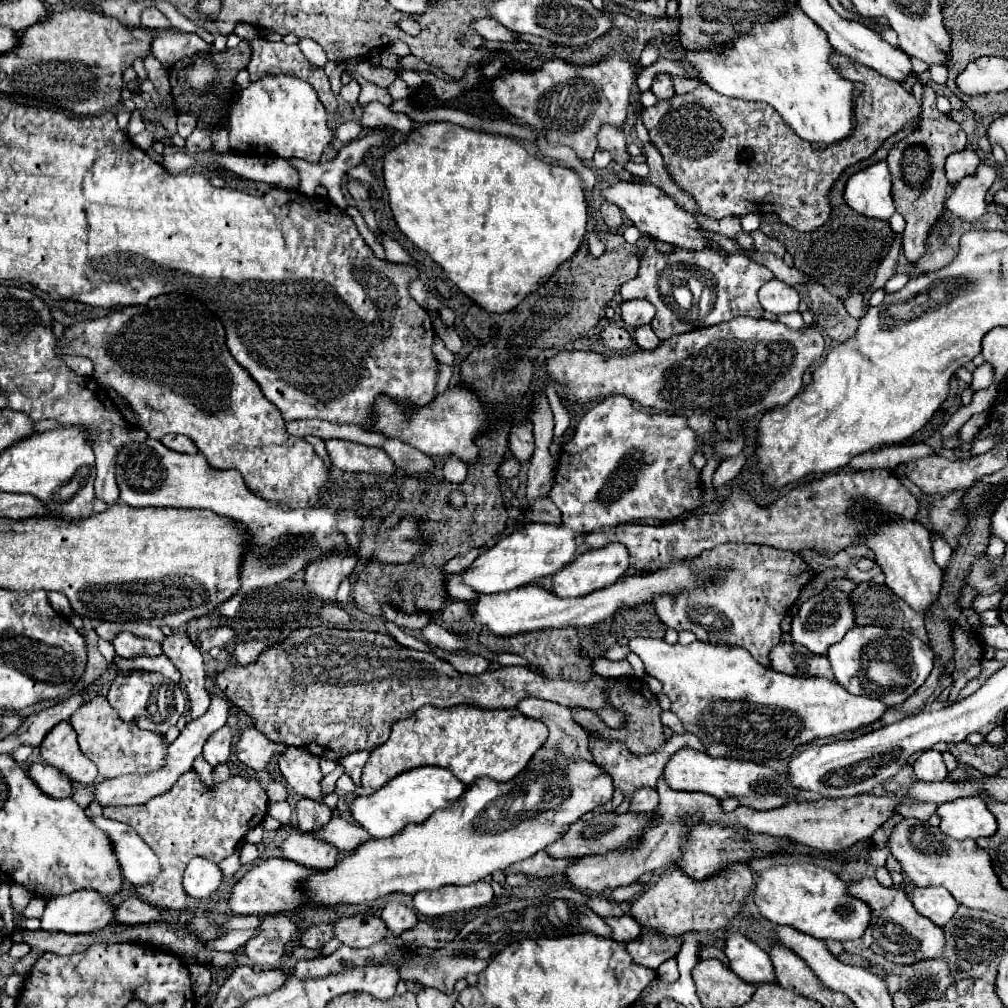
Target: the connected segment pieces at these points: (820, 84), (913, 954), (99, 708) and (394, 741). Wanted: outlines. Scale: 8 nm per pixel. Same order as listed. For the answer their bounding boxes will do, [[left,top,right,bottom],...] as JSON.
[[678,7,854,143],[848,877,944,965],[70,697,168,778],[362,705,548,791]]

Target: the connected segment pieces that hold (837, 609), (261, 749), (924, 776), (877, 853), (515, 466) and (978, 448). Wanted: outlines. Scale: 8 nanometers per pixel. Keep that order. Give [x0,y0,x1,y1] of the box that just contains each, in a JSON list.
[[792,589,856,655],[234,727,280,771],[914,749,948,781],[866,846,890,868],[498,457,520,479],[972,437,998,455]]

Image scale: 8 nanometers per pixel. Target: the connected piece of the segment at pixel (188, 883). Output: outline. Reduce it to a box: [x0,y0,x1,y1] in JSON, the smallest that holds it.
[182,857,222,899]

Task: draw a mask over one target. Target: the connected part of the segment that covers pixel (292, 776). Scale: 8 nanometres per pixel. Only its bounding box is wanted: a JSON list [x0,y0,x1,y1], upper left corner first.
[278,749,322,801]

